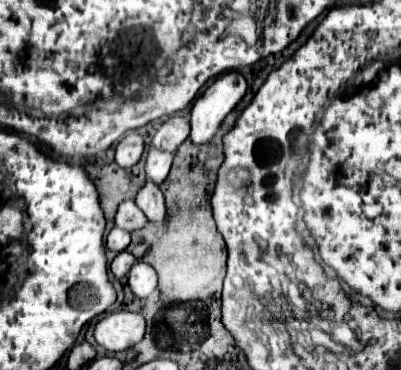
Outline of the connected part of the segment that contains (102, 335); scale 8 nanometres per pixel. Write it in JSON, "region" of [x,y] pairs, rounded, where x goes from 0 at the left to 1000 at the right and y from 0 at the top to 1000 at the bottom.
{"region":[[[274,843],[234,881],[234,914],[269,951],[304,951],[359,908],[359,854],[334,843]]]}

